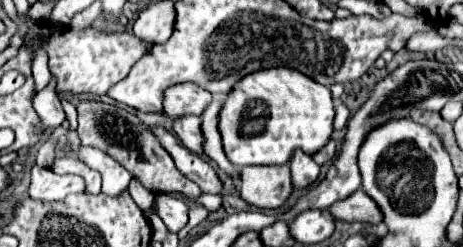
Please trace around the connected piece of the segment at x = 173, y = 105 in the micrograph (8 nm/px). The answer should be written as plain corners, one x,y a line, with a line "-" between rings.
194,84
170,86
164,94
164,114
170,120
180,120
184,116
202,116
206,106
212,102
212,94

